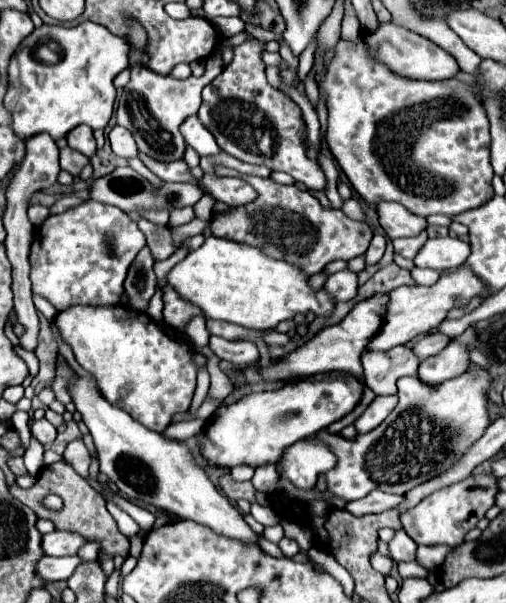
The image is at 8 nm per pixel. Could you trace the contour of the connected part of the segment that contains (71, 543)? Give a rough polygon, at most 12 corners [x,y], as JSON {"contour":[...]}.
{"contour":[[49,532],[49,556],[73,556],[87,540],[75,532]]}

